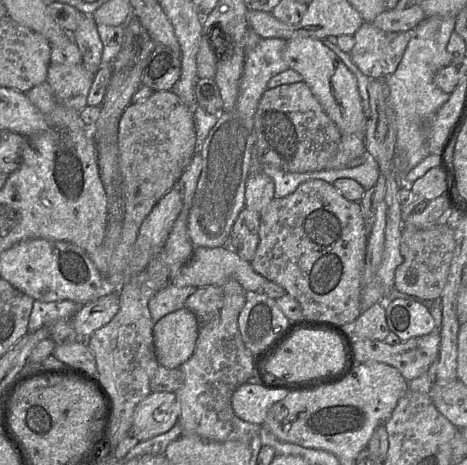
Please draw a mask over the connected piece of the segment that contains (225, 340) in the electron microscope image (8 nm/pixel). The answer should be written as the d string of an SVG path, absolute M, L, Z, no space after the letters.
M235 280L221 285L199 287L184 307L196 317L198 337L192 356L180 367L184 383L174 392L180 405L179 423L182 435L196 435L215 442L251 442L260 434L263 425L252 424L236 416L232 394L253 373L252 353L246 348L238 329L238 315L247 300L247 292Z

